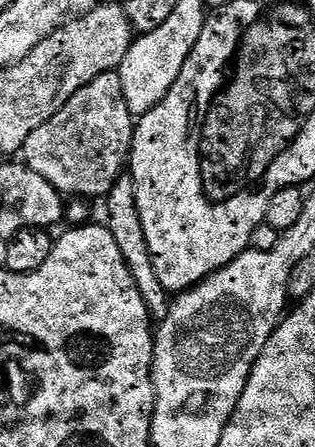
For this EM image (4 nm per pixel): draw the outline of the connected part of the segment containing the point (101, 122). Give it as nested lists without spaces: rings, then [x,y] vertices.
[[[117,71],[105,73],[92,79],[88,87],[80,87],[48,123],[40,123],[22,144],[20,157],[63,195],[106,199],[127,168],[135,124],[136,114],[128,107],[120,75]]]

